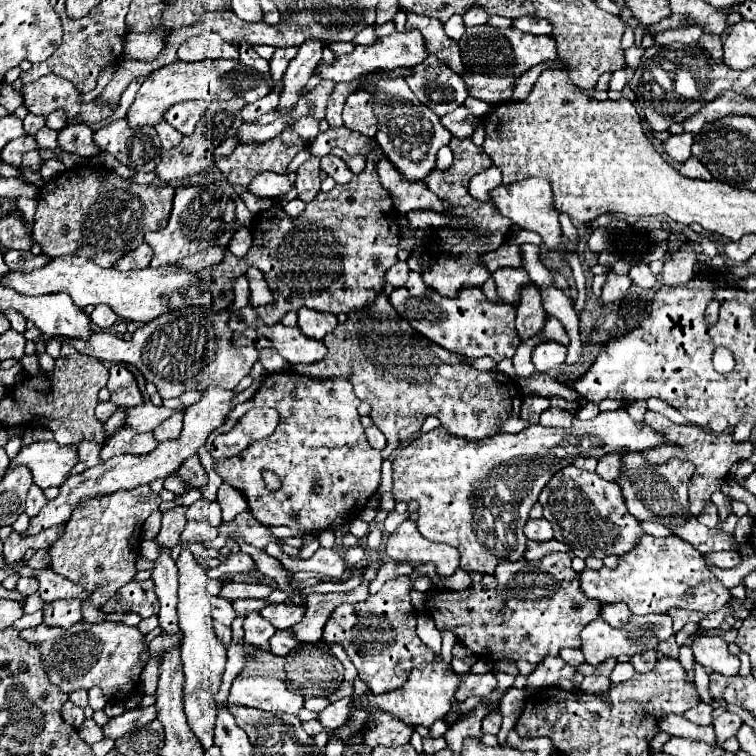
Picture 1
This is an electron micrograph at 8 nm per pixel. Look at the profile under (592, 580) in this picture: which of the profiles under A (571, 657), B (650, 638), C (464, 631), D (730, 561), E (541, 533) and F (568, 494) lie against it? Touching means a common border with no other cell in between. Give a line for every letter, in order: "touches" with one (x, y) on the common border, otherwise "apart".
A: apart
B: touches (650, 613)
C: touches (586, 596)
D: touches (704, 560)
E: apart
F: touches (633, 547)

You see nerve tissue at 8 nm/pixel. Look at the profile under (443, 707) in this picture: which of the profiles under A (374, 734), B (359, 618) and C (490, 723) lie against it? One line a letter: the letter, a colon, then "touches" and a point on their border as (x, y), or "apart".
A: touches (393, 715)
B: touches (405, 681)
C: apart

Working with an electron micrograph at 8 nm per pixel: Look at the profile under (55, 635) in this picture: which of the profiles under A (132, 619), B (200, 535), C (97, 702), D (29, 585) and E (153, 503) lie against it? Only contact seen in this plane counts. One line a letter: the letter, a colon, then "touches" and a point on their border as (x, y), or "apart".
A: touches (122, 623)
B: apart
C: touches (101, 690)
D: apart
E: touches (94, 622)

